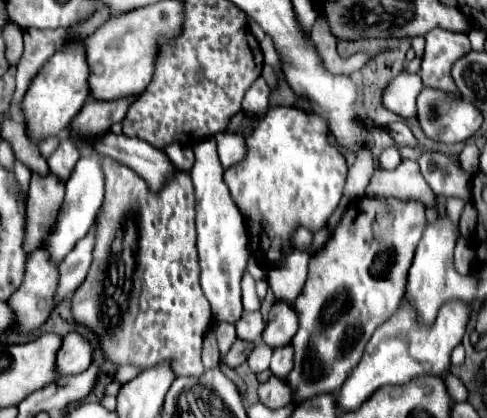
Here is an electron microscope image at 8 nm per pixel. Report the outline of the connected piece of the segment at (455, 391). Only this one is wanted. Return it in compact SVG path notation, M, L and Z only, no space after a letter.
M448 373L445 376L445 384L451 398L456 402L464 402L468 397L468 389L456 376Z

